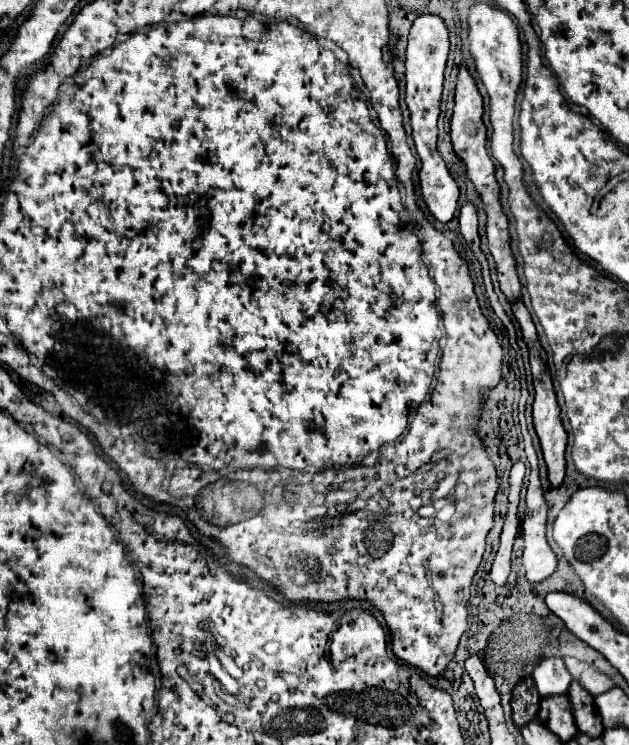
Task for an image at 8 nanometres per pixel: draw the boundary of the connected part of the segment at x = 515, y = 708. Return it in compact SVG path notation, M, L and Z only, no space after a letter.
M528 677L520 685L516 685L512 697L512 717L516 727L524 727L530 721L534 721L538 709L540 709L540 695L536 693L532 679Z

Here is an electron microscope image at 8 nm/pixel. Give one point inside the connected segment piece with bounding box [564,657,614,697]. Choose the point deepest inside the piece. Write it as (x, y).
(595, 683)

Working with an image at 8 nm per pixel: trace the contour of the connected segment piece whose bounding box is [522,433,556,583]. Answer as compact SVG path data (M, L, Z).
M524 433L524 445L526 445L526 457L530 461L532 473L528 479L528 493L526 493L526 515L528 519L522 521L522 533L524 533L524 555L522 555L522 563L526 569L526 579L530 583L540 583L546 577L550 577L556 569L556 555L550 549L548 541L546 541L546 517L548 517L548 505L544 501L542 495L542 487L540 487L540 479L538 479L538 459L536 459L536 451L532 445L532 437L528 433Z

